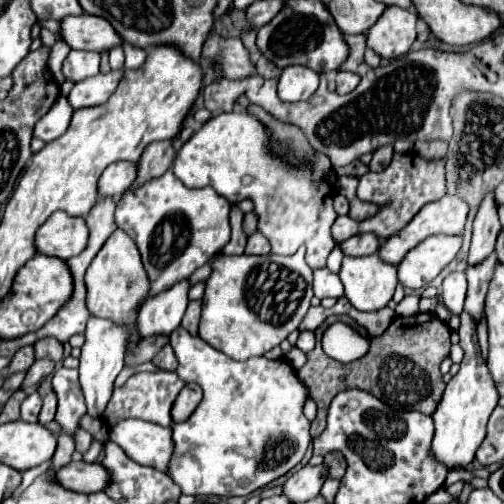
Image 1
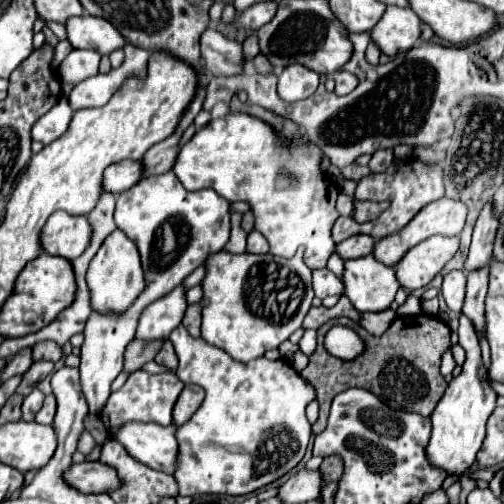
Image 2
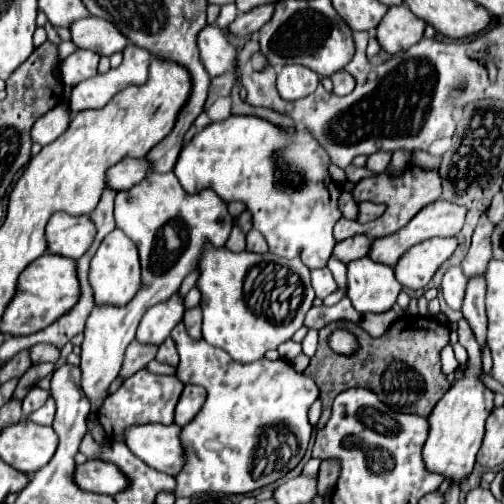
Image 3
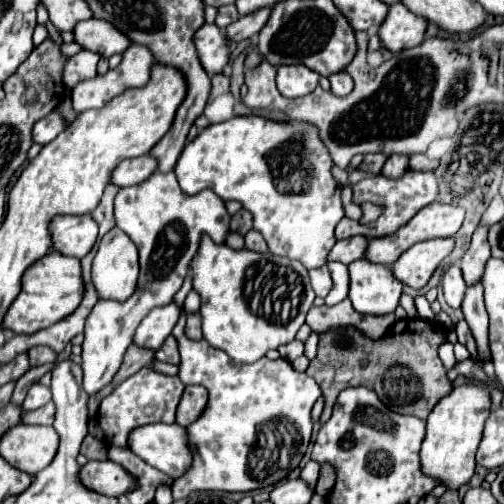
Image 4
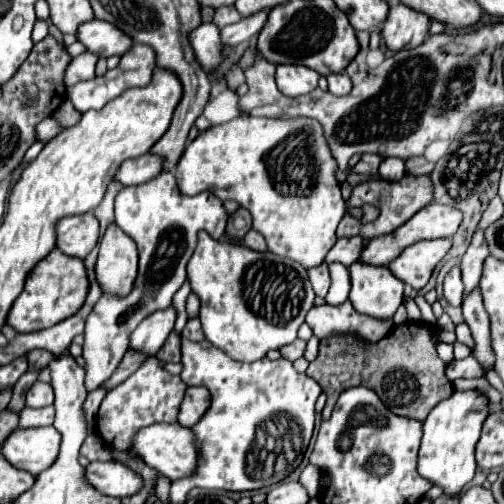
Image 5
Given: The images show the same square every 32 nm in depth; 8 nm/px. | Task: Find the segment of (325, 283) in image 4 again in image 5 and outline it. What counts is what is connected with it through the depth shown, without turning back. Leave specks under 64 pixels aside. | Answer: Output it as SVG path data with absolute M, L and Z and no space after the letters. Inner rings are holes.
M322 264L322 266L316 266L316 268L310 268L308 270L308 276L310 276L310 282L312 282L312 288L316 292L316 296L326 296L328 294L328 288L330 288L330 272L328 272L328 266Z

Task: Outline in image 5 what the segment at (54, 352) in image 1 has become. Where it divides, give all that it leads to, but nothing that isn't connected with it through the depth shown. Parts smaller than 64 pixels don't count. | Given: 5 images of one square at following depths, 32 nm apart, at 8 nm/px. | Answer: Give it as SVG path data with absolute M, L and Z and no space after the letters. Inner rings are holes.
M32 350L28 352L28 370L40 370L46 368L50 362L54 360L54 354L50 354L48 350Z

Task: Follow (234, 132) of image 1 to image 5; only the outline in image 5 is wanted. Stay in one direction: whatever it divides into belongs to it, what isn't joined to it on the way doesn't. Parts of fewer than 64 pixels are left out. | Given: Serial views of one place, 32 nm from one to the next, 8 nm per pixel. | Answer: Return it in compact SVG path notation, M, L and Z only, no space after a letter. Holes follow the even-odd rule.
M238 116L230 122L210 126L190 142L176 164L178 188L186 196L204 190L214 192L220 200L236 200L242 208L250 210L254 230L258 230L272 254L292 258L304 268L320 266L328 250L336 242L336 226L346 214L346 204L340 196L340 184L334 176L336 162L324 140L320 124L304 118L254 118Z

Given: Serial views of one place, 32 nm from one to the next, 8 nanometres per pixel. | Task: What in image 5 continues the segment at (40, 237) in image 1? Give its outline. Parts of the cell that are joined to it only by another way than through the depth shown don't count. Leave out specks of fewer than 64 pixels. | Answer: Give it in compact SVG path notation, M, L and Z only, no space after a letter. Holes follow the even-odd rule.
M92 212L80 216L66 216L56 222L56 248L68 256L84 258L96 244L100 236L100 224Z

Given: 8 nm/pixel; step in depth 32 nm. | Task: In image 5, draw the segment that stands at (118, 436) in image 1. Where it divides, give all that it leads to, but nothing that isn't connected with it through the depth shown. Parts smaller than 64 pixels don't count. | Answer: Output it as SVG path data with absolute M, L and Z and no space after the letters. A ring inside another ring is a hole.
M152 424L148 428L140 428L132 440L132 452L136 452L148 466L156 468L170 480L180 480L188 476L196 466L196 442L192 440L190 428L180 424Z

